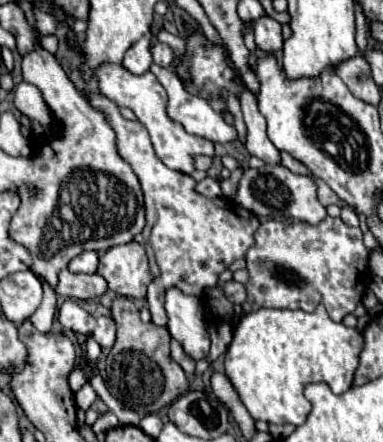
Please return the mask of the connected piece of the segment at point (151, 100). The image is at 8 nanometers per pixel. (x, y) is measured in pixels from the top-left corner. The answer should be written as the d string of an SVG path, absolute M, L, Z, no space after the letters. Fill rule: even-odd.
M104 64L98 68L96 80L100 84L100 92L108 100L116 102L118 106L130 108L136 114L136 118L146 126L146 130L152 138L152 146L154 146L156 156L168 168L184 172L184 174L192 174L196 156L200 156L200 154L214 156L214 144L210 140L188 134L182 126L178 126L178 122L170 122L170 118L166 116L166 90L162 88L162 84L156 80L156 76L152 72L146 72L144 76L134 76L128 70L124 70L122 66Z

